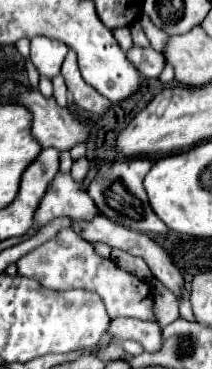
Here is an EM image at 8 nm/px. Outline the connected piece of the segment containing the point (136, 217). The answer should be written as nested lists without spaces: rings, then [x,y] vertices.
[[[133,157],[127,161],[115,161],[115,163],[105,163],[99,167],[95,179],[87,185],[87,195],[91,195],[91,199],[95,201],[95,205],[101,209],[101,213],[115,221],[121,223],[133,231],[141,231],[141,233],[167,233],[167,225],[163,225],[163,221],[159,221],[159,217],[155,217],[145,187],[143,187],[143,177],[147,175],[147,171],[153,167],[153,161],[147,157]]]

